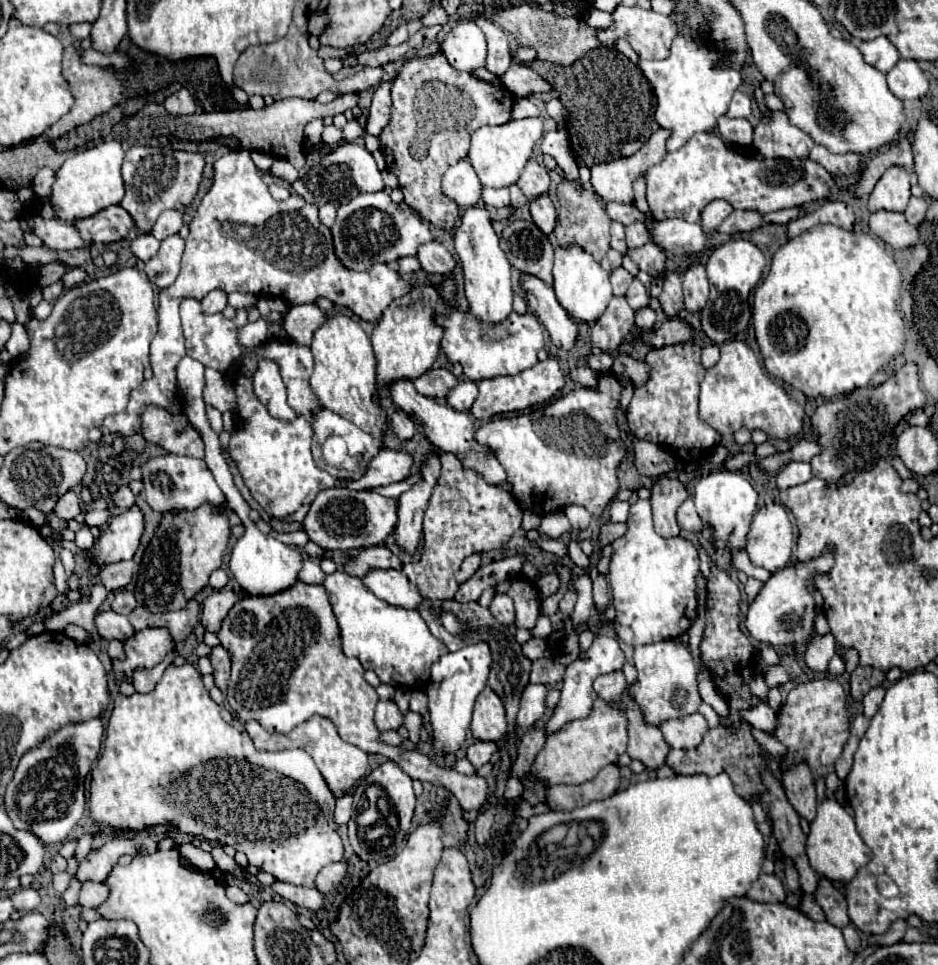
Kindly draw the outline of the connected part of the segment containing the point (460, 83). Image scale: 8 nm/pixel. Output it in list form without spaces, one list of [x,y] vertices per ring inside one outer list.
[[[437,53],[425,59],[409,59],[391,87],[391,99],[391,121],[379,135],[387,169],[395,173],[395,177],[399,179],[399,187],[405,195],[405,203],[421,219],[443,229],[453,229],[459,219],[459,207],[453,205],[453,201],[449,201],[445,193],[441,193],[441,177],[449,165],[467,157],[469,139],[475,129],[479,129],[481,125],[501,125],[503,121],[511,119],[513,95],[505,87],[485,83],[469,73],[453,69],[443,57],[443,53]]]

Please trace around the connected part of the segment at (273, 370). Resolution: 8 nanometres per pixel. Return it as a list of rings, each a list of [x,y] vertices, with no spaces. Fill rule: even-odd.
[[[263,359],[253,377],[253,385],[255,385],[255,395],[269,409],[273,417],[283,419],[283,421],[295,419],[295,413],[287,405],[287,393],[279,375],[277,363]]]

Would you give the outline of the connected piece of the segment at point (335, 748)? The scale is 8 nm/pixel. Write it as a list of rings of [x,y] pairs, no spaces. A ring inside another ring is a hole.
[[[313,715],[311,719],[307,719],[305,723],[301,723],[299,727],[295,727],[289,735],[279,735],[279,733],[267,733],[257,721],[249,721],[245,725],[249,737],[253,739],[255,747],[259,751],[281,751],[281,749],[293,749],[293,747],[301,747],[305,749],[317,763],[321,775],[325,777],[327,785],[331,787],[331,791],[341,797],[343,793],[347,793],[367,771],[369,763],[367,763],[367,753],[357,749],[355,745],[345,743],[339,733],[337,727],[333,725],[333,721],[321,717],[321,715]]]

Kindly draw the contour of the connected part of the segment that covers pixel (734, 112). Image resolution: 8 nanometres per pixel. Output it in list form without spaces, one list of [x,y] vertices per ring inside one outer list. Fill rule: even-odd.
[[[735,91],[727,115],[729,117],[751,117],[751,99],[745,93]]]

